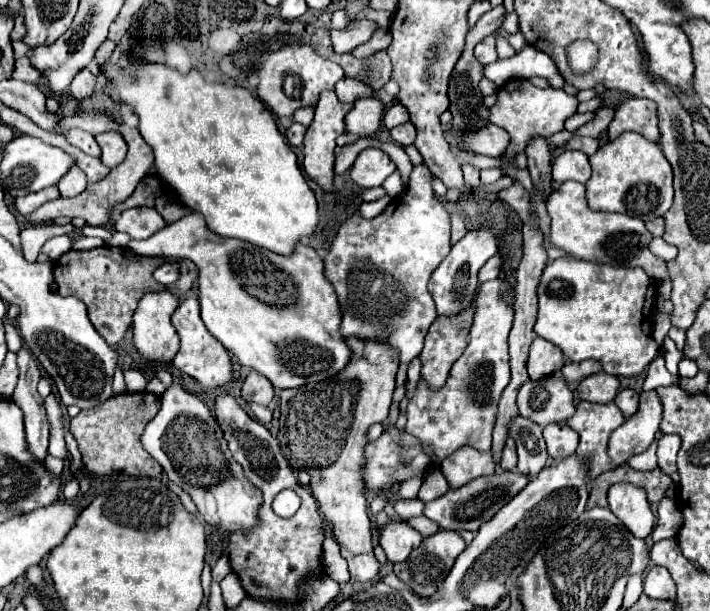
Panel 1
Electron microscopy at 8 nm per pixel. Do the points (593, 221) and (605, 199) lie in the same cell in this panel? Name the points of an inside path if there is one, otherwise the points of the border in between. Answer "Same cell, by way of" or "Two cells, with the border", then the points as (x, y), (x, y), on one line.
Two cells, with the border (587, 185), (586, 199), (591, 210), (628, 214), (629, 216), (632, 216), (633, 218), (638, 218), (639, 220), (642, 220), (644, 223), (646, 223)

